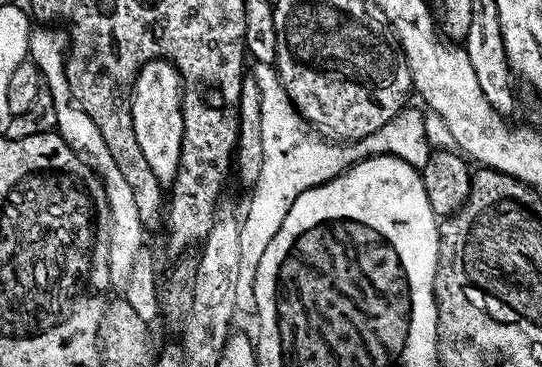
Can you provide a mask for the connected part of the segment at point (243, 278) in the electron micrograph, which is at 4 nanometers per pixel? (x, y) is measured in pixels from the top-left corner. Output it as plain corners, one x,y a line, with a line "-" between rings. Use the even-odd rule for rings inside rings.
254,62
252,68
260,90
260,133
264,158
260,178
252,190
254,195
250,198
250,207
240,218
240,273
236,279
238,310
250,315
256,311
256,268
260,268
264,248
268,248
272,236
280,232
280,224
284,224
284,216
288,216
288,208
292,208
300,192
332,180
359,158
369,158
372,154
391,154
421,168
428,164
428,156
432,152
426,135
426,114
422,110
403,108
399,114
392,116
392,120
388,120
388,124
384,124
384,128
376,128
372,136
343,144
323,136
294,109
288,92
284,92
280,84
278,71
271,63

